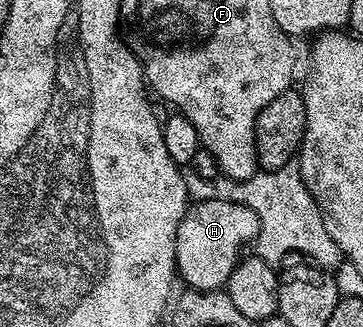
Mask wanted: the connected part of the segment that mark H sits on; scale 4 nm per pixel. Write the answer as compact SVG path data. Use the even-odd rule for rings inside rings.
M216 197L211 200L198 201L190 204L186 215L182 217L177 229L175 240L175 264L178 276L188 284L187 287L196 292L216 292L226 286L227 279L235 266L238 265L241 247L250 244L260 231L260 220L252 208L236 203L233 199L225 200Z

